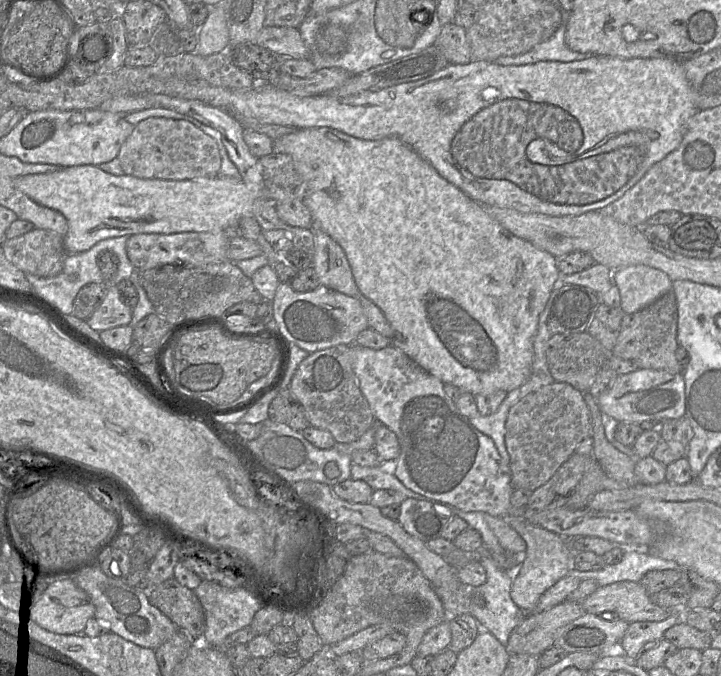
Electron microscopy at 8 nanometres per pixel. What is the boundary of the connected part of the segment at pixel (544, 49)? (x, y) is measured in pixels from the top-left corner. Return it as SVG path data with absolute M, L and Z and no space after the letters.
M561 11L562 22L555 34L547 41L535 46L532 50L517 56L504 56L494 63L501 66L520 66L543 61L568 63L589 58L593 54L582 54L572 51L565 43L565 33L569 13Z

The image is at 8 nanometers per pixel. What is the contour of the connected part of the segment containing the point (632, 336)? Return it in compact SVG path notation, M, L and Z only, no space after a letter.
M674 290L645 308L625 314L612 355L633 362L638 368L663 370L671 374L682 374L683 366L675 356L677 341L678 307Z

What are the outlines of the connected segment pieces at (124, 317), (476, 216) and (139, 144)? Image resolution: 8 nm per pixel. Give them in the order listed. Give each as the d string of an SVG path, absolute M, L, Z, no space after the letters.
M108 286L104 300L86 321L92 329L101 332L114 327L129 325L132 311L133 308L122 302L118 287Z
M330 127L301 128L274 140L273 151L292 157L302 178L301 196L312 214L313 229L324 231L344 249L360 293L381 309L393 329L390 344L443 383L455 385L462 392L474 396L497 390L510 392L527 381L534 358L533 341L539 316L561 275L555 256L510 233L484 206L442 177L429 162L397 137L365 140Z
M148 118L137 125L117 156L126 175L141 179L190 180L216 177L221 155L216 141L186 120Z

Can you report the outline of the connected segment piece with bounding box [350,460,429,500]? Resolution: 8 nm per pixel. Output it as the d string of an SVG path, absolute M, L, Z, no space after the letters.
M395 460L394 461L380 461L377 466L365 467L352 463L351 465L351 478L353 480L362 480L369 484L375 490L395 490L406 497L415 499L425 499L426 497L413 492L407 488L395 475Z

